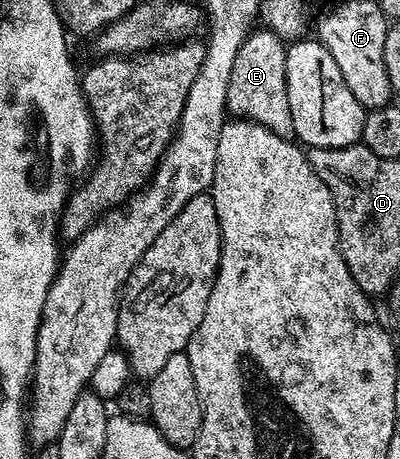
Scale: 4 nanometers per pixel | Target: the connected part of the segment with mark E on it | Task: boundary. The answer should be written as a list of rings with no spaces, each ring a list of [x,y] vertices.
[[[257,30],[247,34],[240,44],[240,52],[236,52],[232,76],[228,80],[226,108],[234,118],[249,118],[282,138],[290,138],[294,133],[294,125],[292,108],[288,108],[286,46],[273,30]]]

